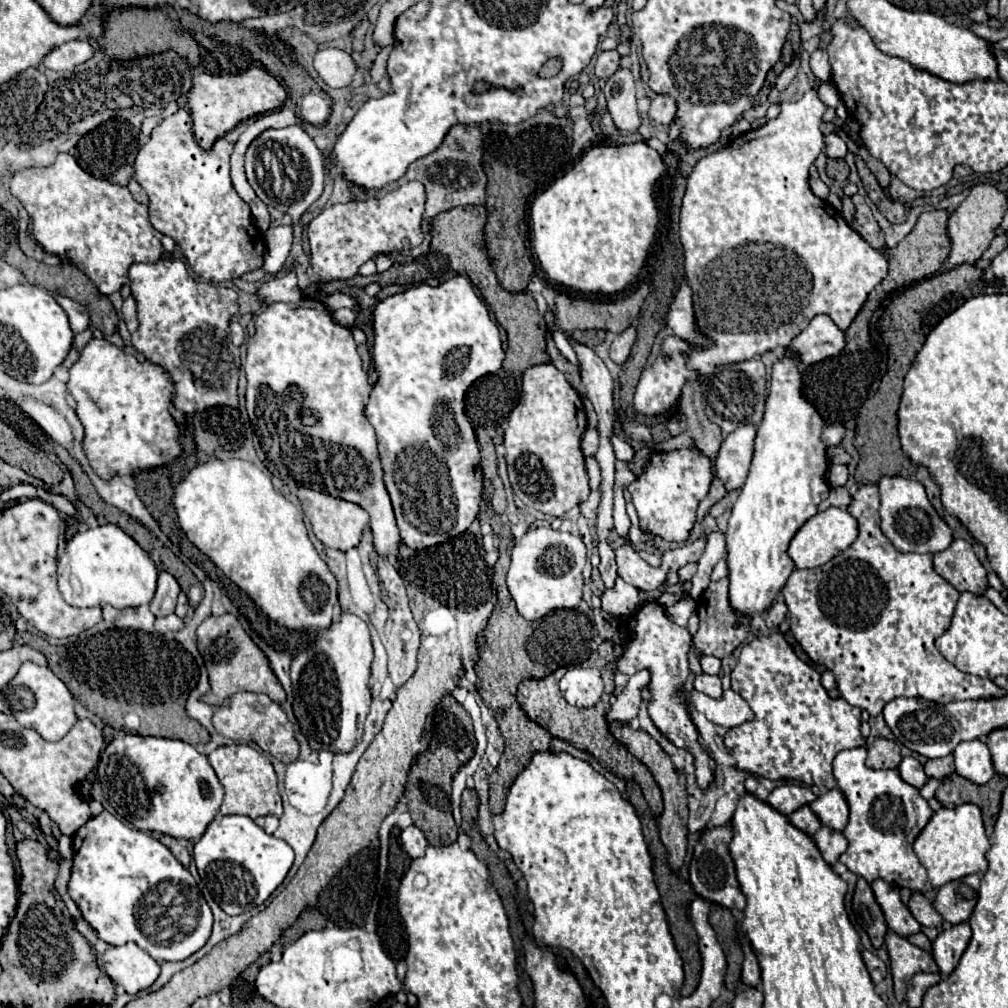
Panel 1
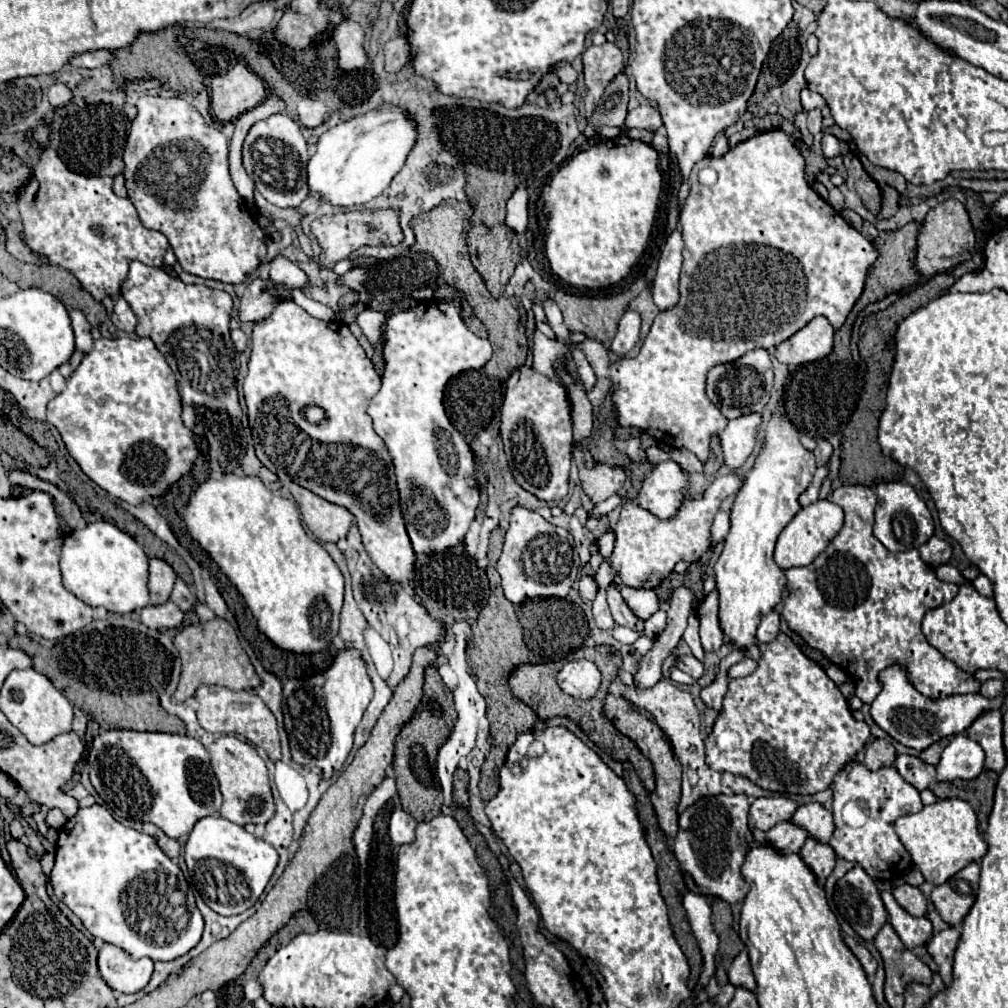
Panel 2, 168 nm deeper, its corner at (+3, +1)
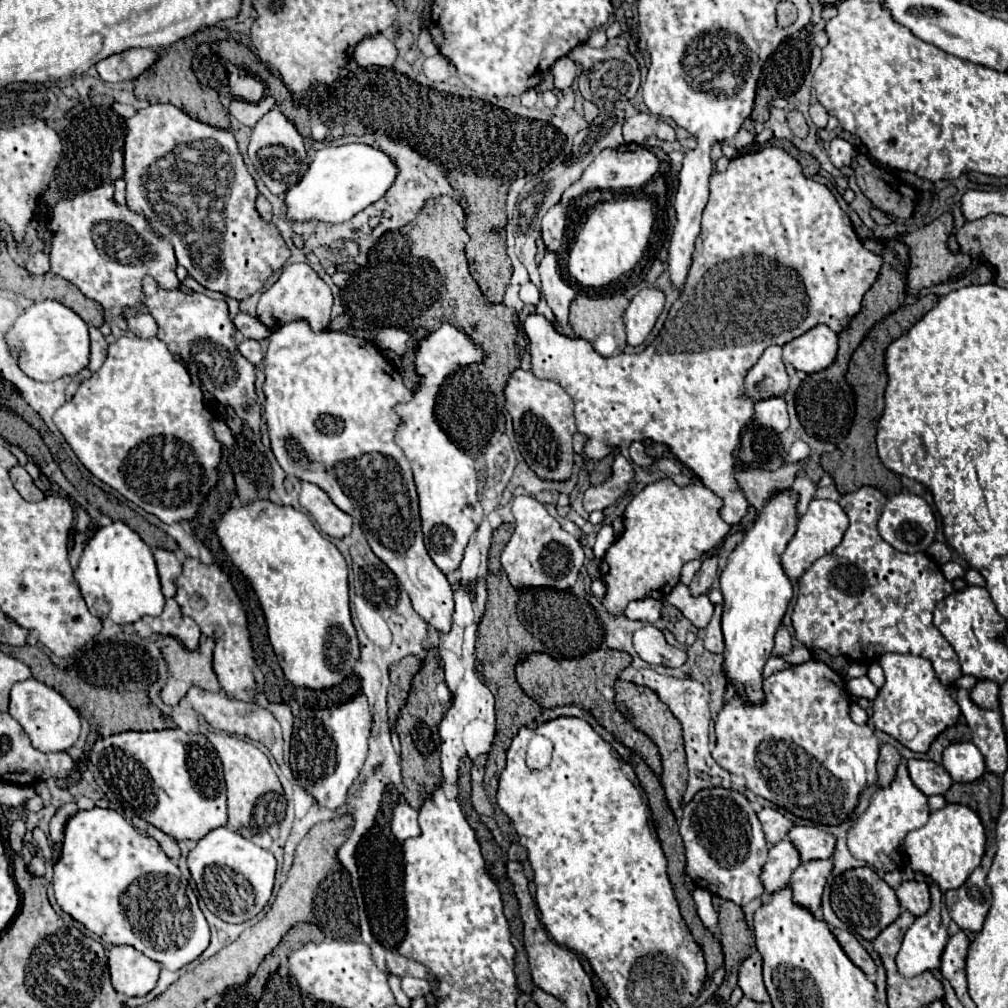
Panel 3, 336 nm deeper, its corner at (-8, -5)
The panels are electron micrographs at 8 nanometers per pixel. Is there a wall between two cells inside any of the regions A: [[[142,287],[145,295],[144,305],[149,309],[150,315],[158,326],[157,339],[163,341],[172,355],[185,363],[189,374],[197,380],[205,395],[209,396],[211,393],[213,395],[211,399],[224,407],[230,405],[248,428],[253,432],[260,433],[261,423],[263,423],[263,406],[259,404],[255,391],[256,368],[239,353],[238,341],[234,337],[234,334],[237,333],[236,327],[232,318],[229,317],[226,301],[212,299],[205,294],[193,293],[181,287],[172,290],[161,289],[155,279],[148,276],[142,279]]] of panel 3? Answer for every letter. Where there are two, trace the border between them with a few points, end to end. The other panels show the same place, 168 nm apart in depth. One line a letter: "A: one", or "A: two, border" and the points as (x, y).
A: one

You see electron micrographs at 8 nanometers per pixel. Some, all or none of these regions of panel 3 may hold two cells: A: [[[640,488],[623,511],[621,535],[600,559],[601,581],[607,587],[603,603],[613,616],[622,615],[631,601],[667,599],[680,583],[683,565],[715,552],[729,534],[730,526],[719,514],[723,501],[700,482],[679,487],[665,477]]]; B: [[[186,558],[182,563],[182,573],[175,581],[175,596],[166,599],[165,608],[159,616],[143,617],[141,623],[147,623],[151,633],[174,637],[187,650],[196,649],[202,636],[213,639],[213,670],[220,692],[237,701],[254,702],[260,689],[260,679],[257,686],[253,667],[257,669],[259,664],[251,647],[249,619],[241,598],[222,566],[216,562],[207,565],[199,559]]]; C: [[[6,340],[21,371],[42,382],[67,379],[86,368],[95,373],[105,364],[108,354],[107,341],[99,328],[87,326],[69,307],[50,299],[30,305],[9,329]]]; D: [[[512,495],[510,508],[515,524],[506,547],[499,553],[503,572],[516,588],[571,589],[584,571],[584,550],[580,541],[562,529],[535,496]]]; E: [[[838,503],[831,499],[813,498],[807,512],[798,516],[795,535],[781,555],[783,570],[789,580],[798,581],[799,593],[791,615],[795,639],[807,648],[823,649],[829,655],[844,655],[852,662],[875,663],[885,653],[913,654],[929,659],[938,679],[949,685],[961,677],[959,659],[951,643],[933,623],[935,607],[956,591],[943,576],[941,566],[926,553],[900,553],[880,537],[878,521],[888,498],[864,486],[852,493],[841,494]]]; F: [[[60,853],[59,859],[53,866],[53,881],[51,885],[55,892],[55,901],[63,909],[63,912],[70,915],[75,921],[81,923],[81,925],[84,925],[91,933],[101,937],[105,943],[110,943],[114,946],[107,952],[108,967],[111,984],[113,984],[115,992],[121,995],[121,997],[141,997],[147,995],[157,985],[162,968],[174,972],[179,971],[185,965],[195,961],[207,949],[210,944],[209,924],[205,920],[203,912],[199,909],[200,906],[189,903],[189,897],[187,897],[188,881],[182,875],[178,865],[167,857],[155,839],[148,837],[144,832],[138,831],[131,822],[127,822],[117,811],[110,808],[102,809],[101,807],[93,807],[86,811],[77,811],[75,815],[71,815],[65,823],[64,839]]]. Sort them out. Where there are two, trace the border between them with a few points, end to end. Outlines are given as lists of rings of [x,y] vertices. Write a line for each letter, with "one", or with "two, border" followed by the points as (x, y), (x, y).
A: one
B: two, border (173, 598), (179, 610), (198, 626), (202, 635)
C: two, border (88, 326), (89, 357), (87, 367)
D: one
E: two, border (838, 501), (848, 519), (848, 525), (841, 540), (829, 552), (823, 554), (798, 580)
F: two, border (114, 946), (116, 944), (128, 944), (146, 954), (162, 967)

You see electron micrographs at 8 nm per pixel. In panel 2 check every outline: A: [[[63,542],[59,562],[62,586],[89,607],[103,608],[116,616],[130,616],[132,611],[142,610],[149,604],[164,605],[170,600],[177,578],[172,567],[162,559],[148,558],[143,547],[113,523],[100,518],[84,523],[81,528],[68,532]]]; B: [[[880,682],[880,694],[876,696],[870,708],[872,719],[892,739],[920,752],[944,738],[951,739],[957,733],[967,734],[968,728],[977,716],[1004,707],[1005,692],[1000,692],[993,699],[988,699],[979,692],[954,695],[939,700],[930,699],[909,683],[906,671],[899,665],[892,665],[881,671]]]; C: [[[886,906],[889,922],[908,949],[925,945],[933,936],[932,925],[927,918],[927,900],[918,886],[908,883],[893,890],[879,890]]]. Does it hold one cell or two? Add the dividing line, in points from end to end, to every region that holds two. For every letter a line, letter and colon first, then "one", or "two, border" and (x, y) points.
A: two, border (149, 558), (147, 588), (150, 603)
B: one
C: two, border (892, 890), (891, 893), (895, 900), (909, 914), (913, 916), (926, 916)

